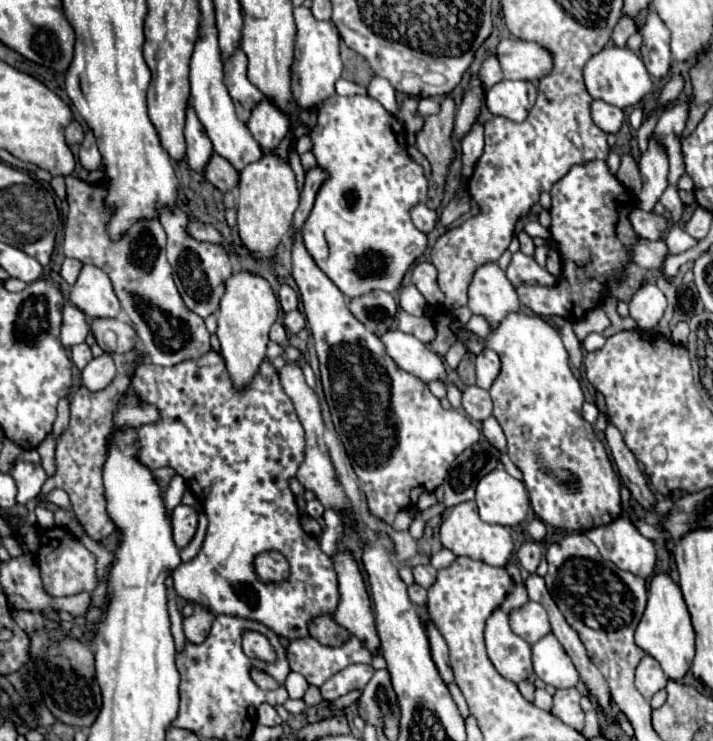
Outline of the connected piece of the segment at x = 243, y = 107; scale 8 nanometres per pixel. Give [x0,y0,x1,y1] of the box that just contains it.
[224,43,264,123]

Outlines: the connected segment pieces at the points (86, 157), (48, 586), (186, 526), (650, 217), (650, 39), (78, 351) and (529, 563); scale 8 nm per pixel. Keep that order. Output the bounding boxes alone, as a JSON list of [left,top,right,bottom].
[[78,131,102,171],[36,527,96,597],[172,505,198,549],[628,207,666,241],[640,13,670,79],[72,343,90,369],[516,541,540,573]]

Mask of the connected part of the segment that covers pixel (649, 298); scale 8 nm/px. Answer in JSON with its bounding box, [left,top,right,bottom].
[628,279,666,331]

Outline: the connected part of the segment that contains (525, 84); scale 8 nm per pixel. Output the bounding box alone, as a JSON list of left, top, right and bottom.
[486,81,536,121]

